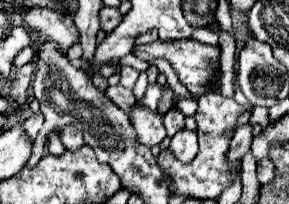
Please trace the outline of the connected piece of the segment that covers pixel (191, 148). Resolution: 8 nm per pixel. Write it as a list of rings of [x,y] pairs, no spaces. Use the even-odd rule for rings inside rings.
[[[182,129],[178,131],[174,137],[172,137],[172,143],[170,143],[170,151],[174,153],[174,157],[182,163],[192,163],[192,159],[196,157],[198,153],[198,137],[194,131],[188,131],[188,129]]]

